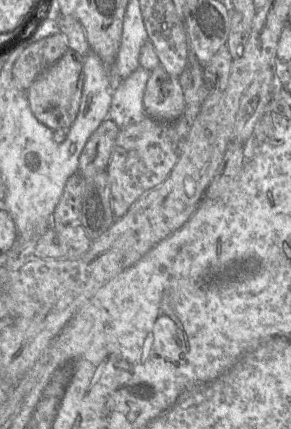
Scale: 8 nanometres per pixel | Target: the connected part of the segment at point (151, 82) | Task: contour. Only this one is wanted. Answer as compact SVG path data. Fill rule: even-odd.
M161 65L154 68L146 83L143 105L146 116L154 120L171 122L178 119L185 109L179 78L167 73Z

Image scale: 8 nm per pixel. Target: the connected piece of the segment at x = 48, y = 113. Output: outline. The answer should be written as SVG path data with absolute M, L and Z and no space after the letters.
M68 49L63 56L42 71L26 91L36 119L51 130L69 129L79 111L83 89L83 57Z

